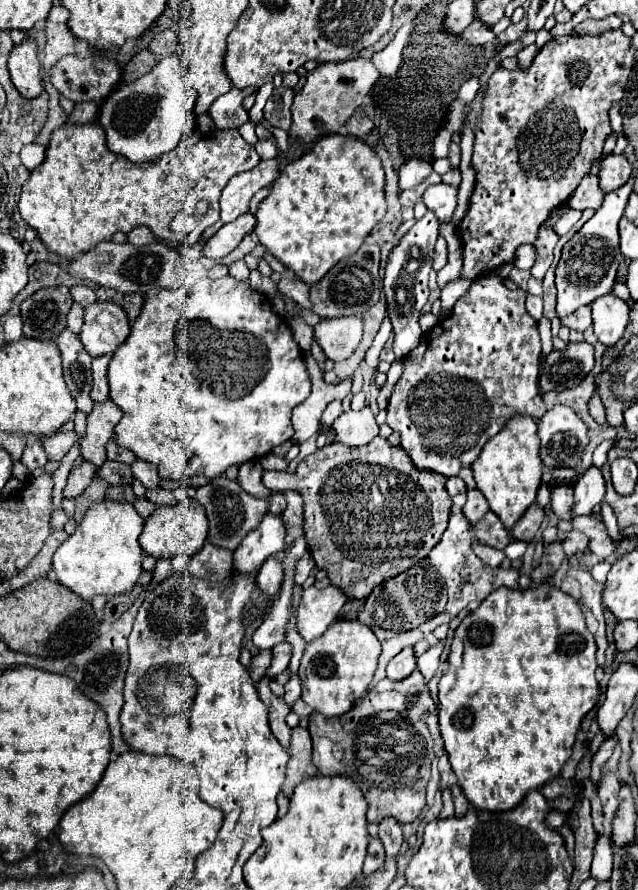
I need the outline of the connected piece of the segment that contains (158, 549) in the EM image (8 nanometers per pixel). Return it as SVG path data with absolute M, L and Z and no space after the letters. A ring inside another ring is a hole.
M186 497L174 505L156 505L154 513L150 517L146 517L146 521L144 521L144 531L140 535L140 547L148 555L154 555L156 559L158 557L176 557L176 555L192 557L202 549L206 535L208 535L206 511L202 509L202 505L196 499Z

